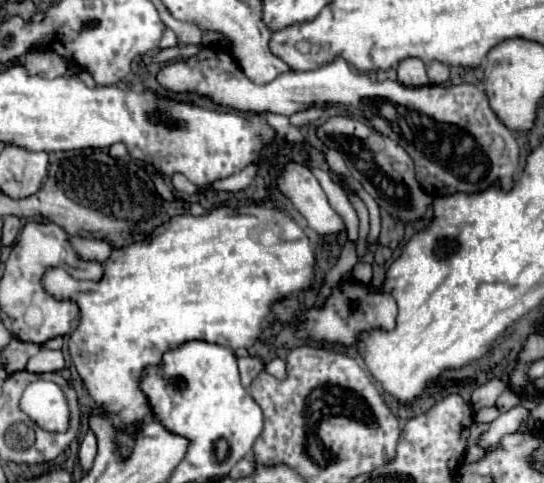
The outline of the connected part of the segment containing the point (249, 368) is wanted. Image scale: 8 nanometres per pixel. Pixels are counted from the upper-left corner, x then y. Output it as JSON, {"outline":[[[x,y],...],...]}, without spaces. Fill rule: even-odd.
{"outline":[[[238,358],[238,366],[240,366],[240,378],[242,378],[242,384],[248,388],[250,382],[264,370],[264,362],[260,362],[258,358]]]}

